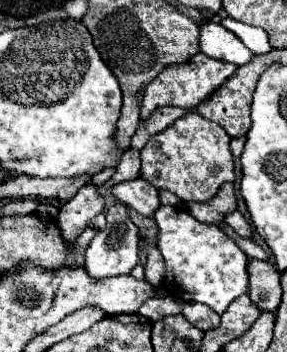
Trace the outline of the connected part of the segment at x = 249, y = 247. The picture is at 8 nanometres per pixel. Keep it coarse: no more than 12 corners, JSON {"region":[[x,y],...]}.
{"region":[[237,235],[237,245],[247,257],[267,259],[267,253],[247,237]]}

